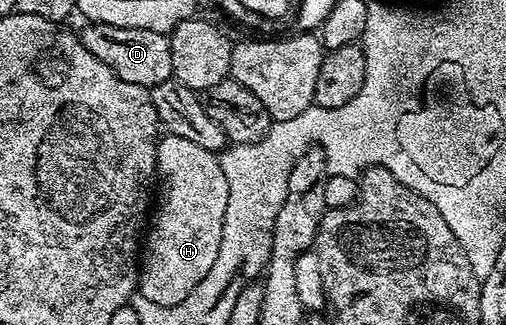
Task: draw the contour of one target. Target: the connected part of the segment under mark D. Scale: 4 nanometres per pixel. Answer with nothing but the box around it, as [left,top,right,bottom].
[81,22,173,89]

